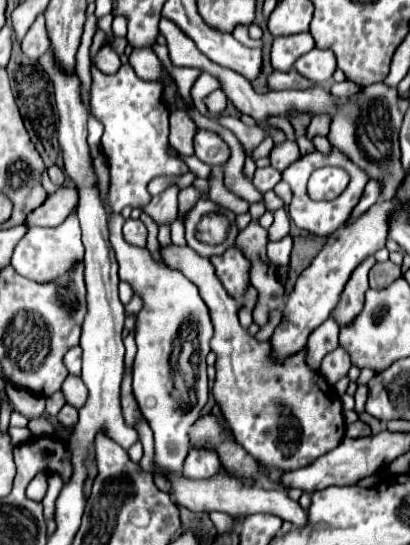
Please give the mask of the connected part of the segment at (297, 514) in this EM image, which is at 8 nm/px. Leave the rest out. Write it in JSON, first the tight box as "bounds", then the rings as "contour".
{"bounds":[170,473,308,527],"contour":[[[220,473],[210,479],[202,481],[190,481],[184,475],[182,477],[170,477],[174,481],[172,497],[192,509],[192,511],[222,511],[228,515],[250,515],[250,513],[274,513],[284,521],[290,521],[294,527],[304,527],[308,523],[308,513],[306,509],[300,507],[298,501],[292,501],[284,491],[264,491],[260,487],[244,487],[238,481],[232,481],[226,477],[226,473]]]}

